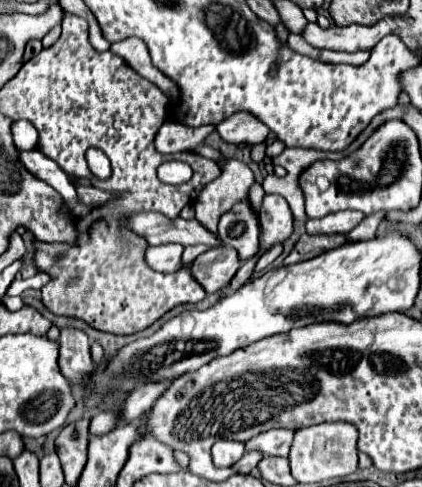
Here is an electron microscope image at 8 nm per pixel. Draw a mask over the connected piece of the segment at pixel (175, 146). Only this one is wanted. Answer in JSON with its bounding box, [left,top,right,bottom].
[155,119,223,161]

